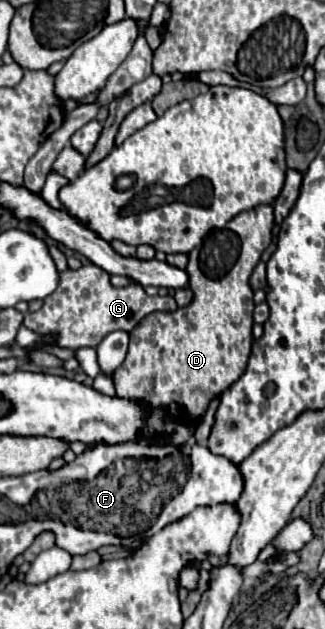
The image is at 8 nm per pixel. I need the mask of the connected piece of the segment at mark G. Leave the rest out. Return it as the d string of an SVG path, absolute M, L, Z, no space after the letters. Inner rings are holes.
M87 263L81 269L61 271L59 287L45 299L45 305L35 313L25 313L25 327L39 335L57 335L57 345L67 349L97 347L111 331L131 331L145 315L155 311L175 311L177 303L173 297L149 297L141 285L133 283L127 287L113 287L109 273L101 267Z

